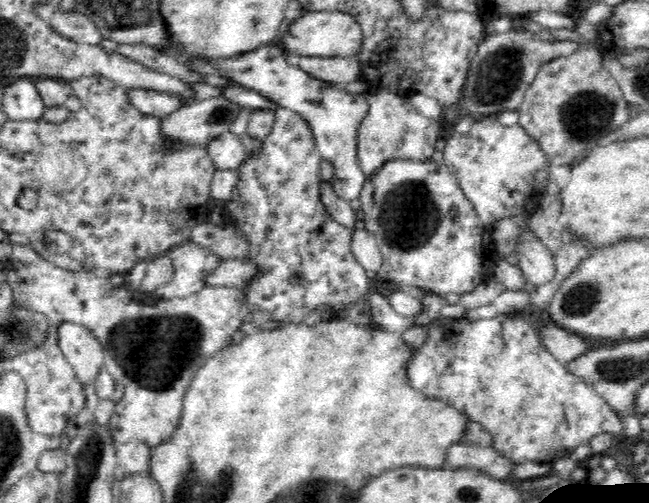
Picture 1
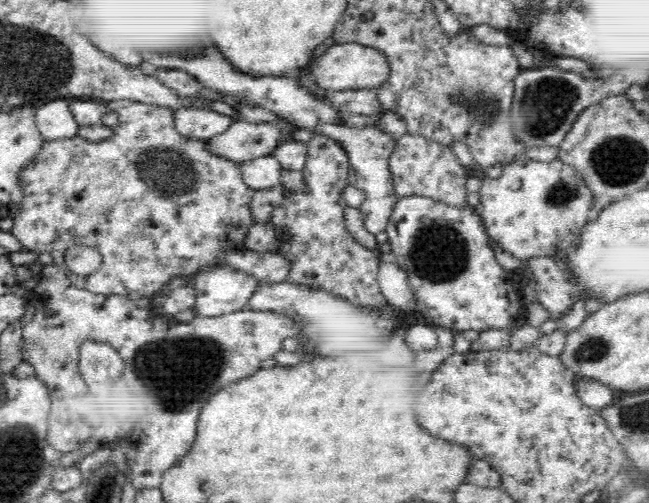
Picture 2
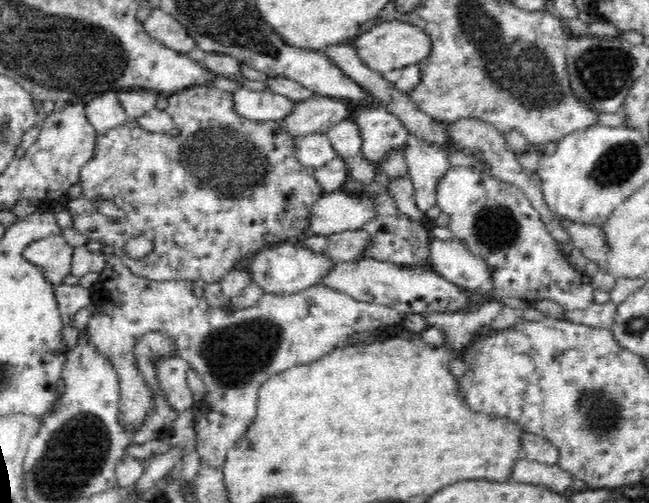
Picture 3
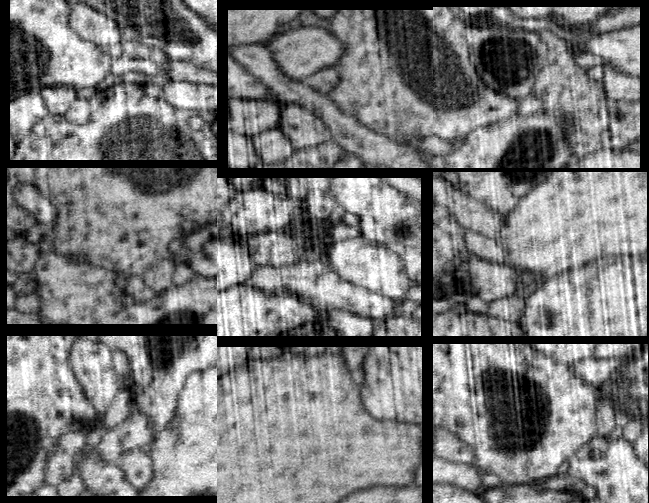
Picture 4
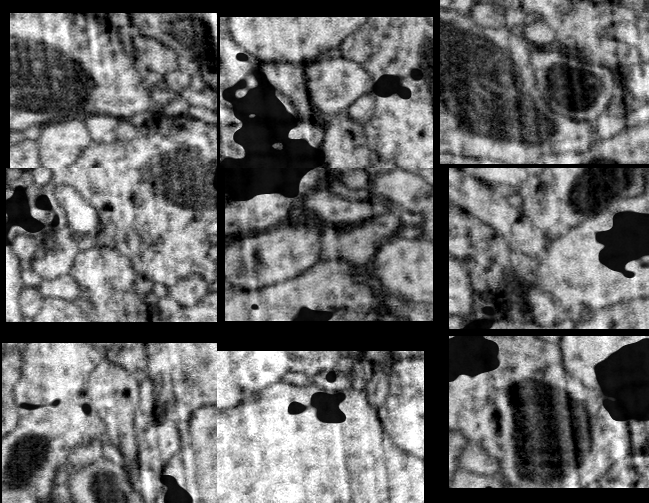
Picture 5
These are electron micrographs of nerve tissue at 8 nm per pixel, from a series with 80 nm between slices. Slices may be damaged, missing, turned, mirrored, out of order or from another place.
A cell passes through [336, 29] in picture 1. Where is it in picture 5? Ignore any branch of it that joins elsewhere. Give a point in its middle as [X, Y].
[334, 84]

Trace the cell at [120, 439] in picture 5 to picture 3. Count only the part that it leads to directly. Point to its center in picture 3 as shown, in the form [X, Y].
[172, 371]

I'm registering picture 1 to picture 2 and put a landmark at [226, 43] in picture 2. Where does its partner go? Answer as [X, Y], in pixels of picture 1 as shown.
[191, 17]

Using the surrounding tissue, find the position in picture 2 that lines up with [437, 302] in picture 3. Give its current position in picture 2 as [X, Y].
[381, 325]

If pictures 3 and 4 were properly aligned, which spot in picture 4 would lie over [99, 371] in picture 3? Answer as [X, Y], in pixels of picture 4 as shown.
[24, 369]

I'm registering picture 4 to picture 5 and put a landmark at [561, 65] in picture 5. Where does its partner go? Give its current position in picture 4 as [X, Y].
[498, 34]

